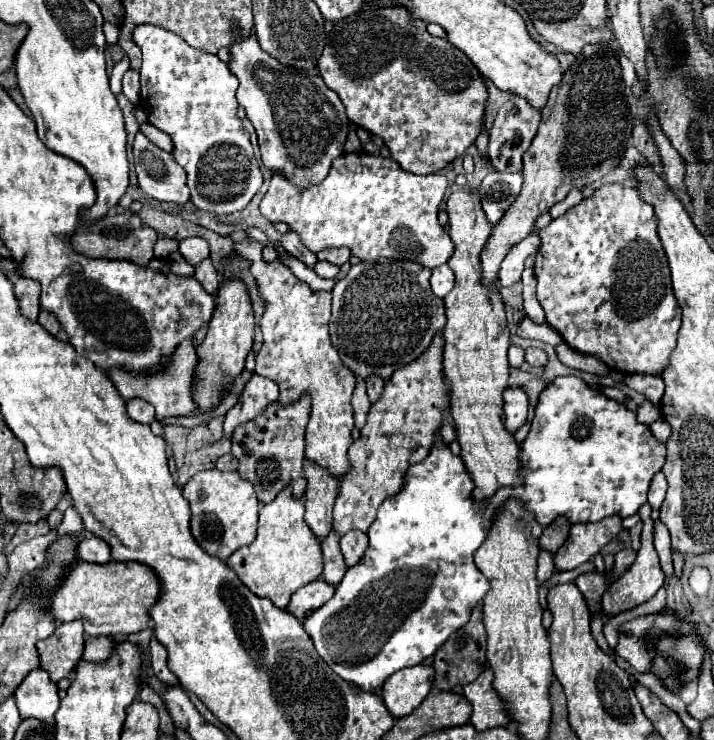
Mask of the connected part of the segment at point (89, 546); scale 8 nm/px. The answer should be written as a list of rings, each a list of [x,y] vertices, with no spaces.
[[[84,536],[76,546],[76,556],[82,562],[106,564],[106,562],[110,562],[110,546],[102,538]]]

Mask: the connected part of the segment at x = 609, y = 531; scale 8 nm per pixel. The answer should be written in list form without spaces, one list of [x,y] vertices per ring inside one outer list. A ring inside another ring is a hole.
[[[604,518],[600,522],[574,524],[566,544],[554,554],[554,568],[558,572],[574,570],[594,558],[622,530],[622,518]]]

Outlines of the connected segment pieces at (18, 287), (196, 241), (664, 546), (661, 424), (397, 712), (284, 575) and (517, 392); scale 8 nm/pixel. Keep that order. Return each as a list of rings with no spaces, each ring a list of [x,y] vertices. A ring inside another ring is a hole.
[[[8,274],[8,280],[14,284],[14,294],[20,304],[20,314],[30,322],[36,322],[40,312],[40,286],[28,278],[20,278],[18,274]]]
[[[186,238],[180,242],[178,252],[190,266],[198,266],[208,258],[208,242],[204,238]]]
[[[661,521],[654,523],[654,548],[660,556],[660,564],[662,564],[662,570],[666,574],[666,580],[674,574],[674,568],[672,568],[672,548],[670,534],[666,526]]]
[[[658,418],[656,422],[652,422],[650,430],[652,430],[652,434],[656,438],[660,438],[660,442],[666,442],[670,438],[670,434],[672,434],[672,426],[664,418]]]
[[[420,664],[408,670],[398,670],[396,674],[392,674],[392,678],[386,678],[382,686],[382,700],[394,718],[402,718],[420,706],[430,688],[432,668]]]
[[[284,490],[274,502],[262,506],[256,540],[250,546],[236,550],[226,564],[238,574],[250,592],[272,600],[276,608],[286,608],[290,596],[298,588],[320,578],[320,566],[324,564],[320,542],[304,522],[304,502],[292,498],[290,490]]]
[[[506,388],[504,390],[504,426],[514,434],[520,426],[526,424],[528,416],[528,396],[524,388]]]

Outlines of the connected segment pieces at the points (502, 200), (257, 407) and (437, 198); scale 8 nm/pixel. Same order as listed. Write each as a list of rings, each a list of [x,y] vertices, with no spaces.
[[[488,174],[480,184],[480,202],[488,222],[496,224],[520,194],[522,174]]]
[[[254,374],[250,378],[250,382],[246,384],[238,404],[226,414],[224,436],[232,438],[236,426],[242,426],[242,424],[254,420],[276,400],[278,400],[278,386],[272,380]]]
[[[358,152],[336,158],[328,178],[324,178],[324,182],[318,186],[310,186],[306,190],[296,190],[296,186],[292,186],[292,182],[288,182],[284,176],[274,174],[270,188],[262,198],[260,212],[272,222],[286,222],[294,232],[298,232],[302,242],[312,252],[334,246],[348,246],[352,250],[352,256],[358,256],[366,262],[376,262],[378,258],[410,258],[426,268],[436,268],[446,264],[454,252],[450,234],[438,222],[438,210],[444,200],[446,186],[448,180],[444,174],[416,176],[400,170],[398,162],[392,158]]]

